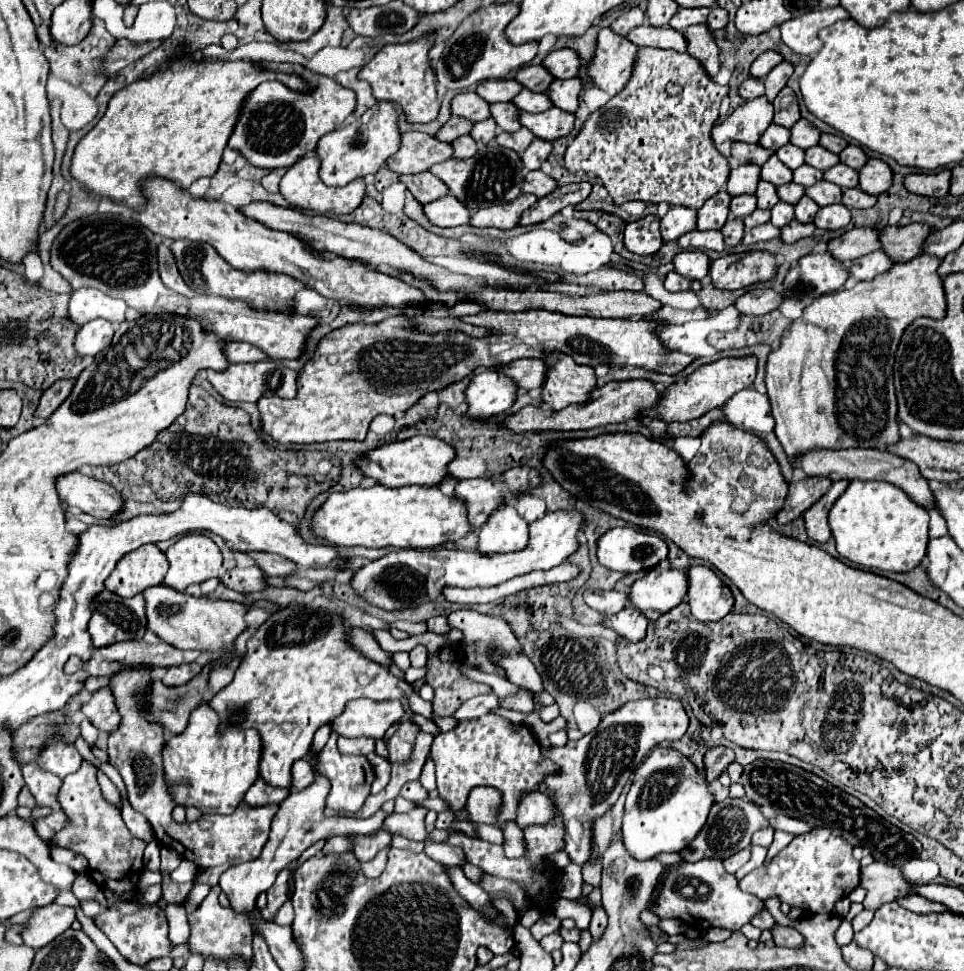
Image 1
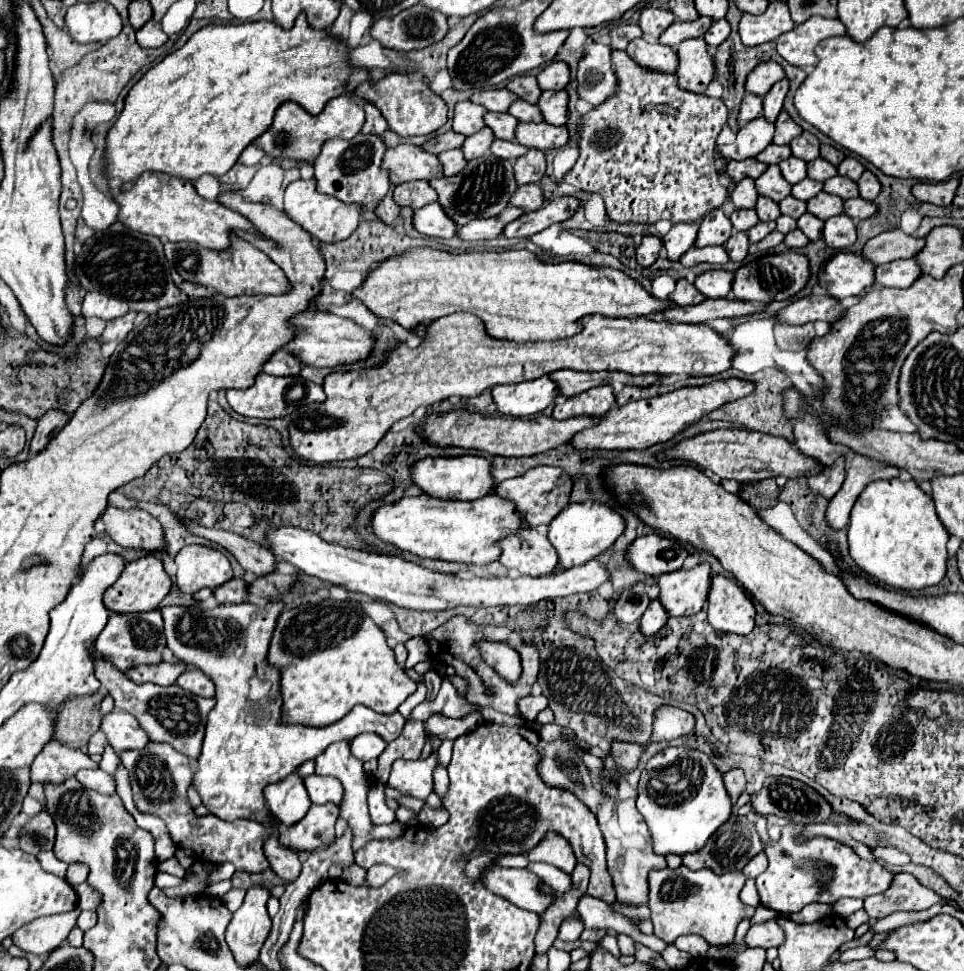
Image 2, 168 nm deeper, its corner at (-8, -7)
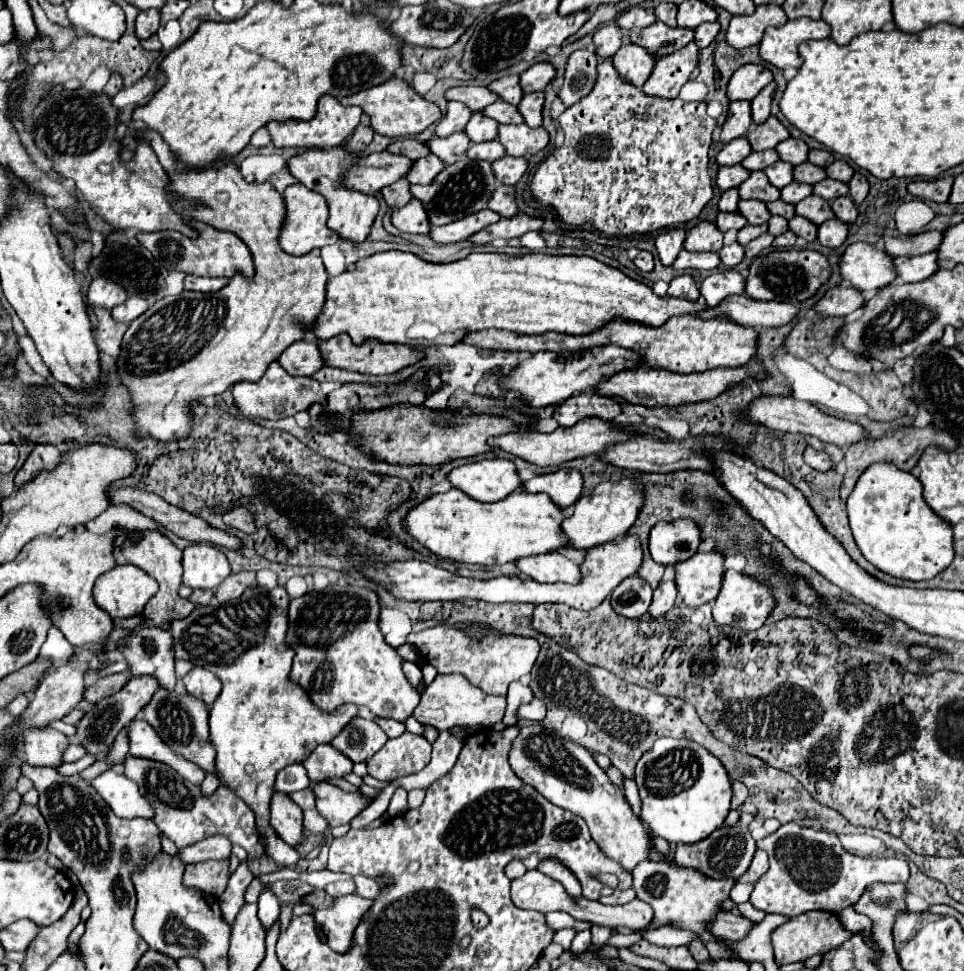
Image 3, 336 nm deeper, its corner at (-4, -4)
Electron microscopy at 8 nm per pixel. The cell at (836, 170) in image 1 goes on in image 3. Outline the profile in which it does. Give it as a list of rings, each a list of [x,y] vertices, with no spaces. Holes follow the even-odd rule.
[[[824,179],[820,183],[814,185],[814,195],[826,199],[826,201],[832,201],[836,197],[842,197],[842,195],[848,195],[848,185],[842,183],[842,181],[834,181],[834,179]]]

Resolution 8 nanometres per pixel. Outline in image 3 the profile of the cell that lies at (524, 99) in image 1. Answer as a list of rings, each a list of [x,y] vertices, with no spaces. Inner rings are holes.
[[[494,101],[492,105],[484,107],[480,113],[486,115],[486,117],[492,117],[492,119],[498,121],[498,123],[512,123],[512,125],[518,125],[518,123],[524,121],[522,115],[518,113],[518,109],[516,109],[514,105],[508,105],[506,101]]]

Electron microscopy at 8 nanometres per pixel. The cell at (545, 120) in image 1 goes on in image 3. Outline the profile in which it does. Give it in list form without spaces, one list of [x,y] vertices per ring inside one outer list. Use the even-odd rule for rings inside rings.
[[[498,125],[498,141],[504,145],[506,155],[530,159],[534,153],[548,145],[548,133],[544,127],[532,129],[522,125]]]

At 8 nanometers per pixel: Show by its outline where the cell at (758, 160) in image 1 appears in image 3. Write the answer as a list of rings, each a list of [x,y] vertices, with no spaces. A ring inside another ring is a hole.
[[[732,165],[732,167],[720,167],[718,175],[716,175],[716,187],[720,191],[738,187],[746,177],[750,175],[750,171],[742,169],[742,165]]]

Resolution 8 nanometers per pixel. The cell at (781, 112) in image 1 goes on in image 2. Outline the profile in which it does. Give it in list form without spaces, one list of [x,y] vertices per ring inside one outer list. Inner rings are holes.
[[[786,110],[780,112],[780,116],[778,116],[778,120],[774,124],[776,124],[774,144],[790,144],[790,140],[796,138],[802,132],[802,128],[792,120],[792,116]]]

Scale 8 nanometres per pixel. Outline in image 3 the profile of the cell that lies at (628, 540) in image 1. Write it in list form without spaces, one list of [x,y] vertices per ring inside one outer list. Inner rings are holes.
[[[680,519],[674,523],[658,523],[650,533],[650,555],[660,565],[676,565],[690,559],[700,545],[700,529],[694,521]]]

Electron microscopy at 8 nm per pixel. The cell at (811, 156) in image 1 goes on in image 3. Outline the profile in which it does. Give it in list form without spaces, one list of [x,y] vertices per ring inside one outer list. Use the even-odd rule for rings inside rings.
[[[808,161],[802,163],[802,165],[796,165],[792,175],[794,175],[794,181],[798,181],[798,183],[808,183],[808,185],[814,185],[814,183],[826,179],[824,169],[816,167],[816,165],[810,165]]]

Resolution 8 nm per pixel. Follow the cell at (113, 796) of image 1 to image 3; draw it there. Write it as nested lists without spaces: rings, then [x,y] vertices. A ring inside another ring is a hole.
[[[44,727],[44,729],[22,731],[22,751],[26,763],[30,765],[58,767],[60,755],[66,751],[66,747],[68,747],[68,737],[56,729]]]

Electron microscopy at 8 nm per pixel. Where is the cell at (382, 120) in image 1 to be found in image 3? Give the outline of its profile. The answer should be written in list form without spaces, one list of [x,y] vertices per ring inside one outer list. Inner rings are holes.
[[[342,147],[336,149],[328,149],[328,151],[320,151],[320,149],[308,149],[296,157],[290,157],[286,161],[286,169],[290,171],[292,177],[298,179],[298,183],[302,183],[304,187],[318,191],[326,197],[328,207],[330,207],[330,219],[328,219],[328,227],[338,233],[340,239],[346,239],[354,245],[360,245],[362,241],[368,239],[370,235],[370,227],[378,215],[378,199],[364,195],[360,191],[354,189],[346,189],[340,181],[340,173],[344,173],[348,167],[352,167],[356,161],[360,159],[360,155],[348,153]]]

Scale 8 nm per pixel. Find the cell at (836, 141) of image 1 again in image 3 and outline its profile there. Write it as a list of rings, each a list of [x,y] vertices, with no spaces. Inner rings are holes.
[[[812,149],[812,151],[808,153],[808,161],[810,161],[812,165],[818,165],[818,167],[826,169],[826,167],[834,161],[834,157],[832,157],[832,153],[828,153],[828,151],[822,151],[822,149]]]

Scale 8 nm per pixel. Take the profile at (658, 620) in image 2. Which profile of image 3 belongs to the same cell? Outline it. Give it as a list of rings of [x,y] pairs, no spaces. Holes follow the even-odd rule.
[[[662,581],[656,589],[654,589],[654,599],[652,599],[652,605],[648,609],[648,613],[656,619],[660,615],[664,615],[666,611],[670,611],[676,603],[676,583],[674,581]]]

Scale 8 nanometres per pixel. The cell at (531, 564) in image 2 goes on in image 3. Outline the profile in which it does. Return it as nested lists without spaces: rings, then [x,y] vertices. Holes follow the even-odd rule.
[[[552,551],[536,557],[522,557],[516,561],[516,567],[538,583],[580,583],[582,573],[576,563],[566,559],[562,553]]]

